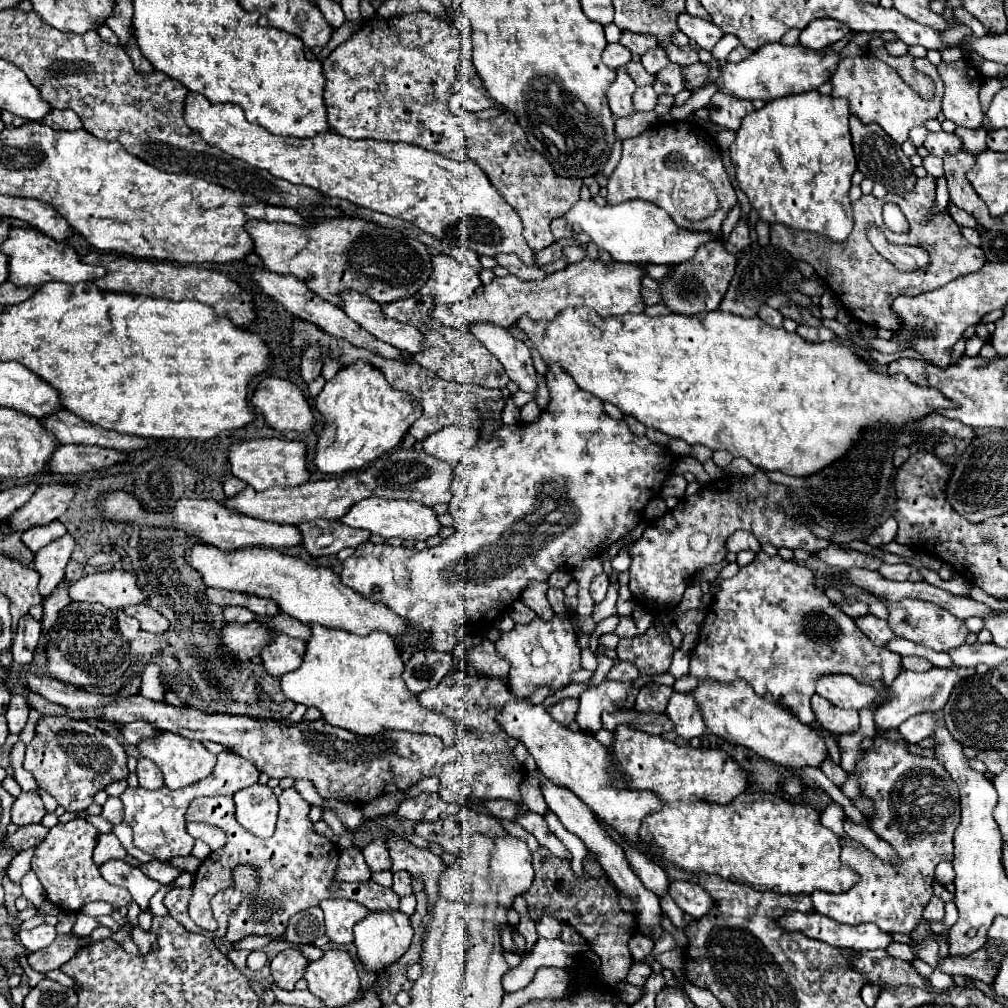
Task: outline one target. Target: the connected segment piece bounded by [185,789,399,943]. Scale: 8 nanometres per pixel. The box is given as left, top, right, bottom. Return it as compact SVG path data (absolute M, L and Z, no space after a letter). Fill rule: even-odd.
M285 789L279 795L279 819L277 819L277 827L275 833L271 835L271 839L259 839L253 837L251 833L245 833L245 829L241 829L241 825L237 825L237 819L233 817L235 813L235 803L233 797L229 795L219 795L219 797L197 797L191 801L185 817L187 821L197 821L197 823L211 823L213 827L219 827L225 831L227 835L227 843L223 849L213 851L205 861L201 861L199 869L193 875L193 895L189 901L189 915L191 919L203 927L203 929L215 929L215 919L211 913L211 897L230 887L233 884L233 869L237 865L253 865L259 871L259 881L261 881L261 889L253 891L249 897L245 897L239 907L233 911L233 915L229 917L229 925L227 925L227 935L225 939L229 943L239 943L241 939L249 937L249 935L271 935L271 937L279 937L283 935L289 919L299 913L305 911L309 907L317 907L323 899L327 897L339 897L339 899L351 899L357 901L361 905L365 905L369 911L397 911L399 909L399 897L393 893L393 889L389 887L381 887L373 881L367 883L339 883L339 887L333 891L331 883L335 881L335 867L337 867L337 847L323 835L317 835L313 829L313 823L309 821L309 811L311 805L295 791L295 789Z

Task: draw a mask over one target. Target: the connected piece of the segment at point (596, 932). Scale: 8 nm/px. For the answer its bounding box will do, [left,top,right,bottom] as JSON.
[523,847,637,985]

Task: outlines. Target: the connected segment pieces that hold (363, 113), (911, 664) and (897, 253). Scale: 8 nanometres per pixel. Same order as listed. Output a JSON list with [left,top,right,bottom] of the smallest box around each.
[[323,13,583,251],[903,657,933,671],[867,227,929,271]]

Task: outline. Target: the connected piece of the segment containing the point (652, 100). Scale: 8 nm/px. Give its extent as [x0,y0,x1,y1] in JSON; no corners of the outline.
[633,87,657,111]

